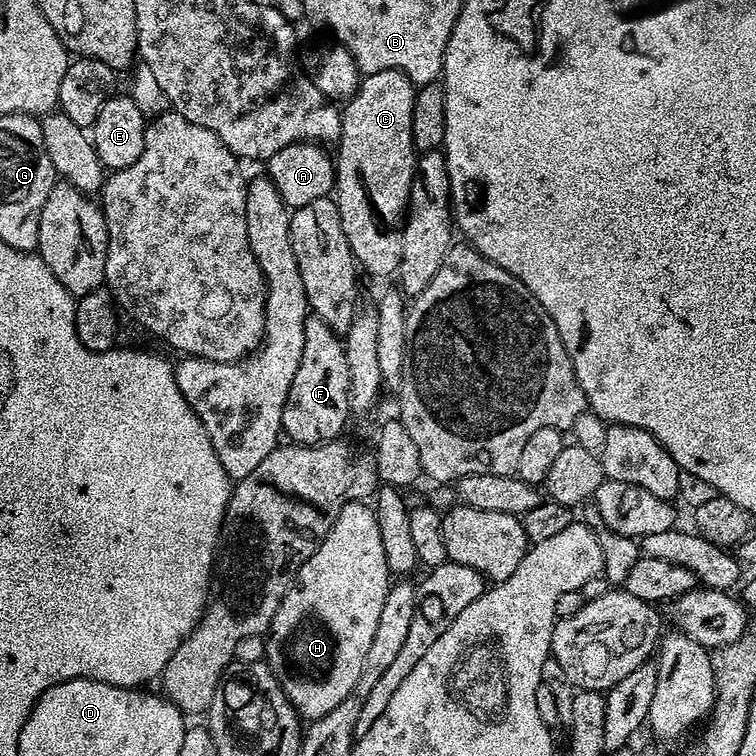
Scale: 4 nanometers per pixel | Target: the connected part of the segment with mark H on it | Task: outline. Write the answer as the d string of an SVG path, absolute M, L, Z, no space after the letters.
M350 500L341 506L318 550L296 571L296 579L266 633L266 663L305 721L330 714L354 690L366 654L370 654L370 642L374 642L374 629L389 587L390 573L376 509L363 500Z

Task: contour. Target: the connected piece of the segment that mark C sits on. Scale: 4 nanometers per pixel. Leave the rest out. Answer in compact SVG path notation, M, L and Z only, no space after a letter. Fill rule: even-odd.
M378 70L377 72L367 73L361 79L358 90L343 105L340 114L340 139L338 147L340 147L340 157L335 157L336 166L336 186L334 189L334 199L340 217L342 218L342 230L346 234L346 242L350 246L353 258L356 259L357 265L361 269L364 268L372 276L392 276L397 275L400 267L400 259L402 258L402 234L404 233L404 217L408 211L408 195L410 194L410 186L414 178L414 170L416 169L416 161L418 153L414 146L414 134L410 130L410 118L414 118L414 98L416 97L417 85L412 83L412 79L404 72L398 70Z

